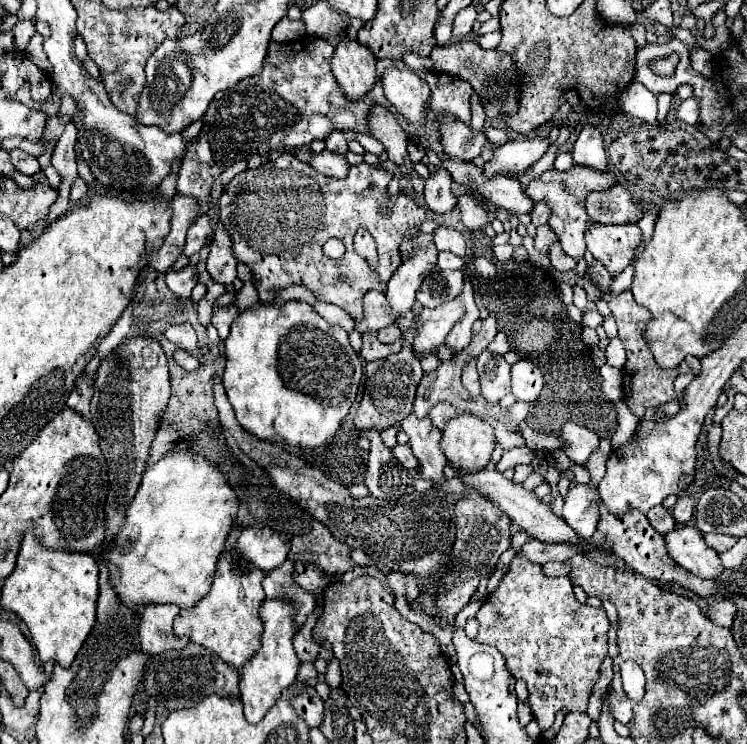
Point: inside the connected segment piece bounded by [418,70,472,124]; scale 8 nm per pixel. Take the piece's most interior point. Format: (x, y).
(452, 93)

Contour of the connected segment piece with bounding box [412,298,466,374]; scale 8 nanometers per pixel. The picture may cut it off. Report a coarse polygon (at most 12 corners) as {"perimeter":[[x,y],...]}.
{"perimeter":[[456,298],[424,308],[414,336],[424,374],[440,366],[434,348],[466,314]]}

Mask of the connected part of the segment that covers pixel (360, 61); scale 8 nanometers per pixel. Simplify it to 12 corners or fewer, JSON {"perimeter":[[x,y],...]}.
{"perimeter":[[344,32],[330,60],[348,98],[376,82],[376,58]]}

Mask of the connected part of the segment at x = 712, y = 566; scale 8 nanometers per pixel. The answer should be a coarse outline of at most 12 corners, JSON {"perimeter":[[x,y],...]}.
{"perimeter":[[682,526],[664,536],[668,554],[700,578],[724,572],[702,534]]}

